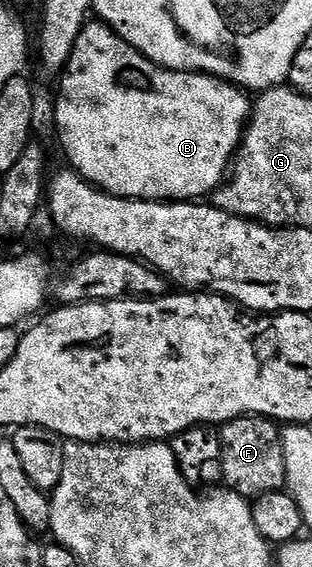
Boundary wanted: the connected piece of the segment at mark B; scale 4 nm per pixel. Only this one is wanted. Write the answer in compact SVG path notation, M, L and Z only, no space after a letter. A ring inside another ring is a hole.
M99 19L89 20L84 30L74 43L74 51L70 55L68 65L59 78L60 93L55 94L56 131L58 145L64 148L73 170L79 173L89 185L111 193L113 197L130 197L141 201L162 201L165 203L192 203L197 199L207 198L216 192L226 180L236 148L240 146L240 138L244 136L245 128L252 111L252 101L249 94L223 77L210 77L206 73L180 73L176 69L163 69L154 64L150 58L144 57L130 43L126 43L108 25Z

